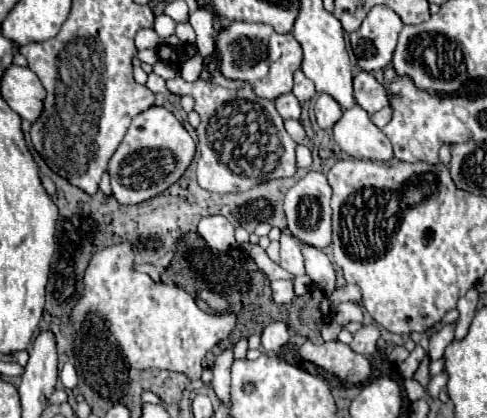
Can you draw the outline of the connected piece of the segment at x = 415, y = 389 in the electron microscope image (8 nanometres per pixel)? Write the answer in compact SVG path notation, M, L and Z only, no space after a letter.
M407 379L407 381L405 381L405 393L407 393L409 401L417 401L417 399L421 399L423 395L427 395L425 389L421 387L421 383L415 381L415 379Z

